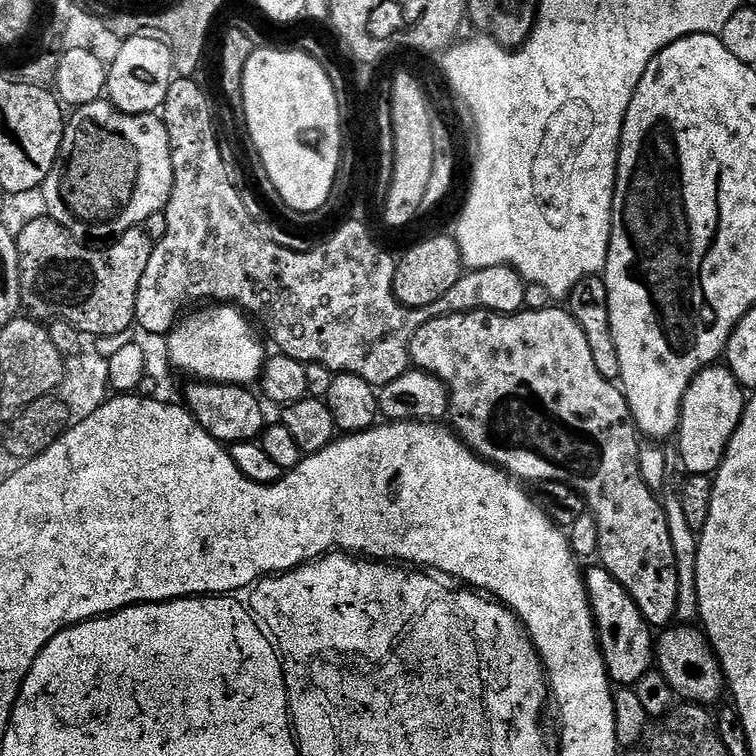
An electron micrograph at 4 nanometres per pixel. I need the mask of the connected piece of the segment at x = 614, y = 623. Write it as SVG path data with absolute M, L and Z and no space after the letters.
M603 566L595 567L589 572L587 569L584 585L588 591L588 600L592 604L592 616L596 620L596 636L600 639L600 653L604 655L604 665L608 671L608 678L616 686L639 685L639 680L651 668L652 671L654 668L654 629L652 625L646 622L646 618L642 618L642 610L638 610L634 598L630 598L630 594L626 594L623 586Z

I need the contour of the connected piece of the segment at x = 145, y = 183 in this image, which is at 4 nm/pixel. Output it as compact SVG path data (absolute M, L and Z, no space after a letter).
M101 98L90 102L88 105L77 107L75 111L67 117L64 125L64 137L62 138L62 146L60 153L56 159L56 165L50 170L50 174L42 185L42 193L44 192L44 204L48 207L47 215L54 222L58 222L72 236L77 238L88 238L84 236L112 236L111 238L119 238L125 232L132 228L141 227L150 218L150 214L158 214L168 207L168 199L172 193L174 186L174 166L172 165L172 151L170 150L170 138L168 137L168 127L164 125L163 119L159 115L139 115L132 113L123 113L107 99Z

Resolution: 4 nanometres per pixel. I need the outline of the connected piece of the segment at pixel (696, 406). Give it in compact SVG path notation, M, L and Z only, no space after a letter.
M713 366L704 368L690 382L680 407L680 460L684 463L688 476L711 477L720 468L722 458L730 446L730 438L734 438L734 430L738 430L740 419L744 413L746 403L746 389L734 378L734 374L727 366Z

